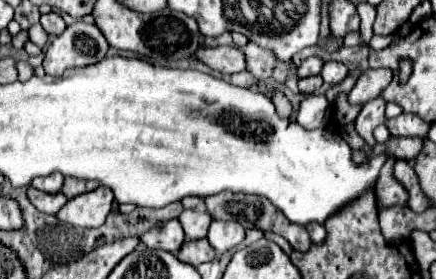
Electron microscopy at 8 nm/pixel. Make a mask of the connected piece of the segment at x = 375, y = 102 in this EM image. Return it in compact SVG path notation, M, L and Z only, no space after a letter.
M380 97L368 101L368 103L362 107L362 111L358 113L356 121L354 121L354 123L356 123L356 133L358 133L366 143L370 143L370 145L374 143L374 137L372 137L374 127L378 127L380 123L386 121L386 117L384 117L384 105L386 105L386 101L380 99Z

